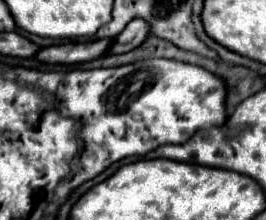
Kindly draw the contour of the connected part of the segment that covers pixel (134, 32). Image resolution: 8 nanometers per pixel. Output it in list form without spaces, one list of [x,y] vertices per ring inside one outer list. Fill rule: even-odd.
[[[142,18],[132,20],[132,22],[118,34],[118,38],[114,40],[114,44],[112,44],[112,48],[108,50],[108,54],[124,54],[124,52],[130,52],[132,48],[140,46],[140,44],[146,40],[148,32],[150,32],[150,24],[148,24],[146,20],[142,20]]]

